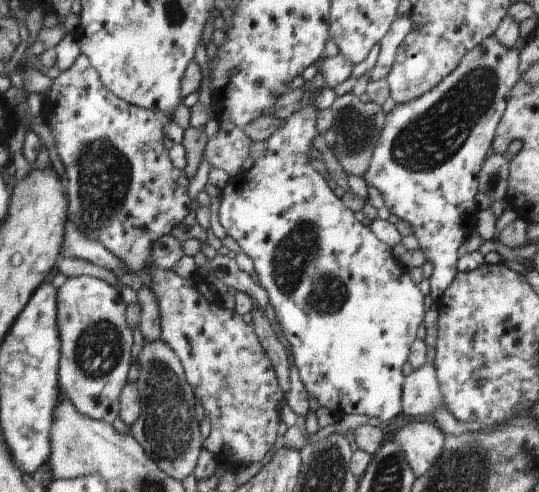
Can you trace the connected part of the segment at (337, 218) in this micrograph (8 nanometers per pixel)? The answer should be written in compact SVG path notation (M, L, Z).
M317 73L311 80L311 90L314 92L312 106L306 107L290 116L283 118L283 124L274 130L274 134L266 140L266 154L258 158L249 170L242 174L230 176L225 189L221 190L222 202L219 208L220 226L224 228L228 237L228 242L239 252L246 254L254 264L254 271L260 278L260 285L268 294L268 299L274 308L275 319L280 323L284 336L288 339L294 354L294 365L298 368L299 378L302 380L306 391L318 401L318 408L327 408L338 418L350 415L365 415L366 417L380 418L383 422L388 422L402 412L402 386L406 380L402 373L403 365L408 361L412 344L417 340L417 332L420 324L424 320L426 311L424 310L424 299L418 284L410 277L404 267L398 263L393 255L393 248L378 240L377 236L362 222L356 220L354 212L342 204L342 200L334 194L334 190L328 186L325 177L316 172L312 167L312 158L308 152L313 148L313 140L318 135L316 127L316 99L318 92L322 88L329 88L324 80L324 74Z

